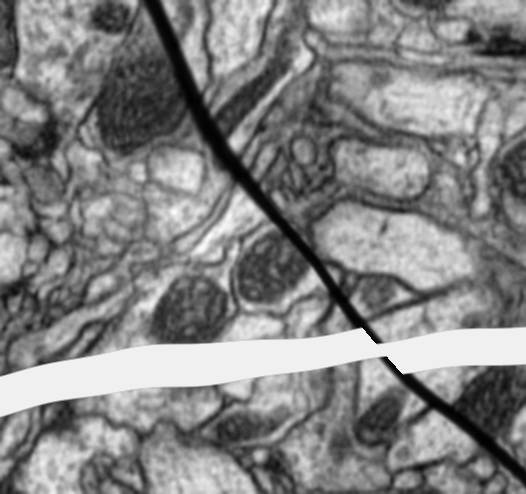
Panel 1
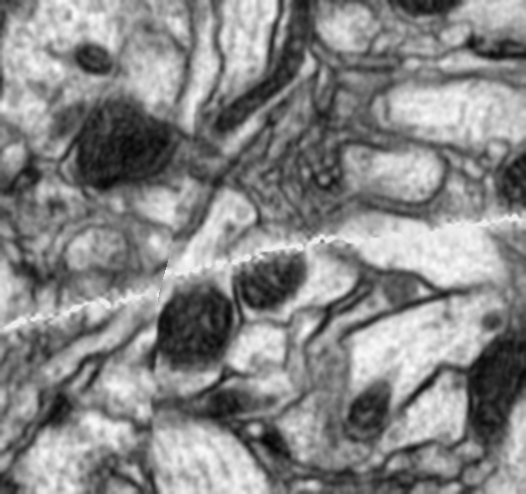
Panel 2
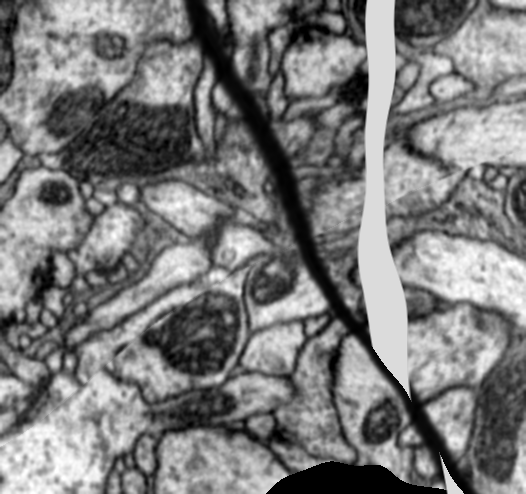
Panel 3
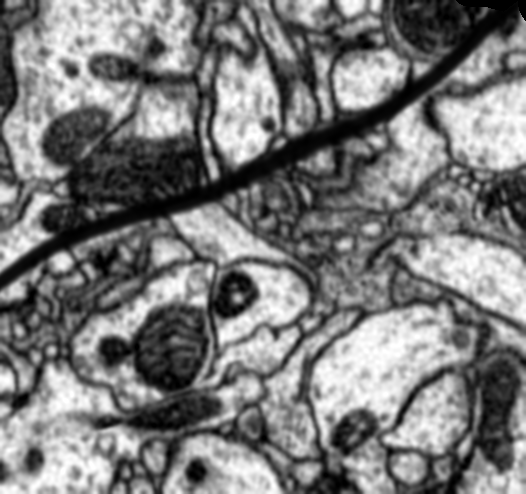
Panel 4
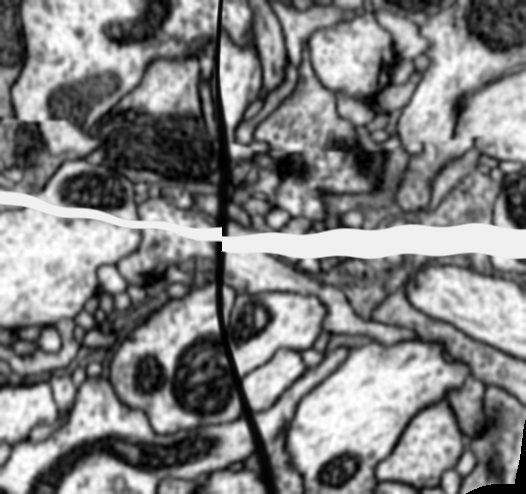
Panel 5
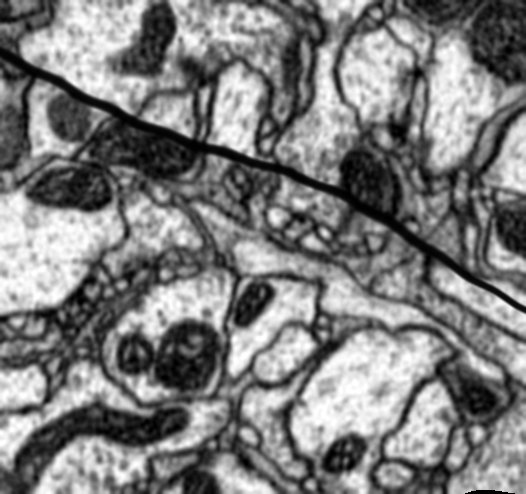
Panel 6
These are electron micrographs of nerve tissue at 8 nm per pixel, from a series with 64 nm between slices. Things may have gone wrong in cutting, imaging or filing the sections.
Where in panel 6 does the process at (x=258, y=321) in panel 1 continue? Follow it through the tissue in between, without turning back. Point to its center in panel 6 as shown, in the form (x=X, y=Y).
(x=288, y=354)

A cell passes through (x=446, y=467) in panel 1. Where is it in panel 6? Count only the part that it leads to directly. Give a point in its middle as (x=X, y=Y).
(x=392, y=476)

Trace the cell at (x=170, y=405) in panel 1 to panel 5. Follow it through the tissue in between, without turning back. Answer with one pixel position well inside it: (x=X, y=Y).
(x=190, y=365)

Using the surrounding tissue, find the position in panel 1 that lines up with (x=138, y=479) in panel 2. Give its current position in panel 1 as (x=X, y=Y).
(x=140, y=488)

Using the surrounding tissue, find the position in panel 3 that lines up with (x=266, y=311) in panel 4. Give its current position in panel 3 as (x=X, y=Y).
(x=298, y=302)

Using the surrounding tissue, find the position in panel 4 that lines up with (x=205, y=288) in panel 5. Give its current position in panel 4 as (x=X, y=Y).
(x=163, y=268)

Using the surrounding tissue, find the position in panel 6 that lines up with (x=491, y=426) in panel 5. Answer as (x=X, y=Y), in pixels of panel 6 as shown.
(x=493, y=401)

